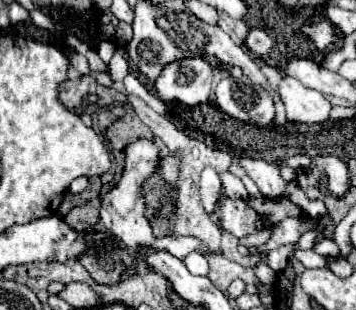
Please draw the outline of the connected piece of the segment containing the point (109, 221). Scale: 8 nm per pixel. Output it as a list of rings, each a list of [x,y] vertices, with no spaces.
[[[137,139],[133,143],[129,143],[125,147],[125,167],[123,167],[123,175],[119,179],[119,183],[109,189],[105,195],[103,195],[103,201],[101,201],[101,217],[99,221],[103,221],[103,227],[107,233],[111,233],[115,239],[119,239],[121,243],[125,243],[125,247],[129,251],[135,251],[139,249],[141,245],[145,247],[155,247],[155,249],[167,249],[171,251],[173,255],[177,255],[179,259],[183,259],[189,251],[199,251],[199,253],[207,253],[201,245],[199,239],[195,237],[179,237],[179,239],[171,239],[171,237],[163,237],[163,239],[157,239],[151,231],[151,225],[145,217],[145,209],[147,209],[147,203],[145,203],[145,193],[143,193],[143,183],[155,173],[157,165],[159,165],[159,147],[153,139]]]

